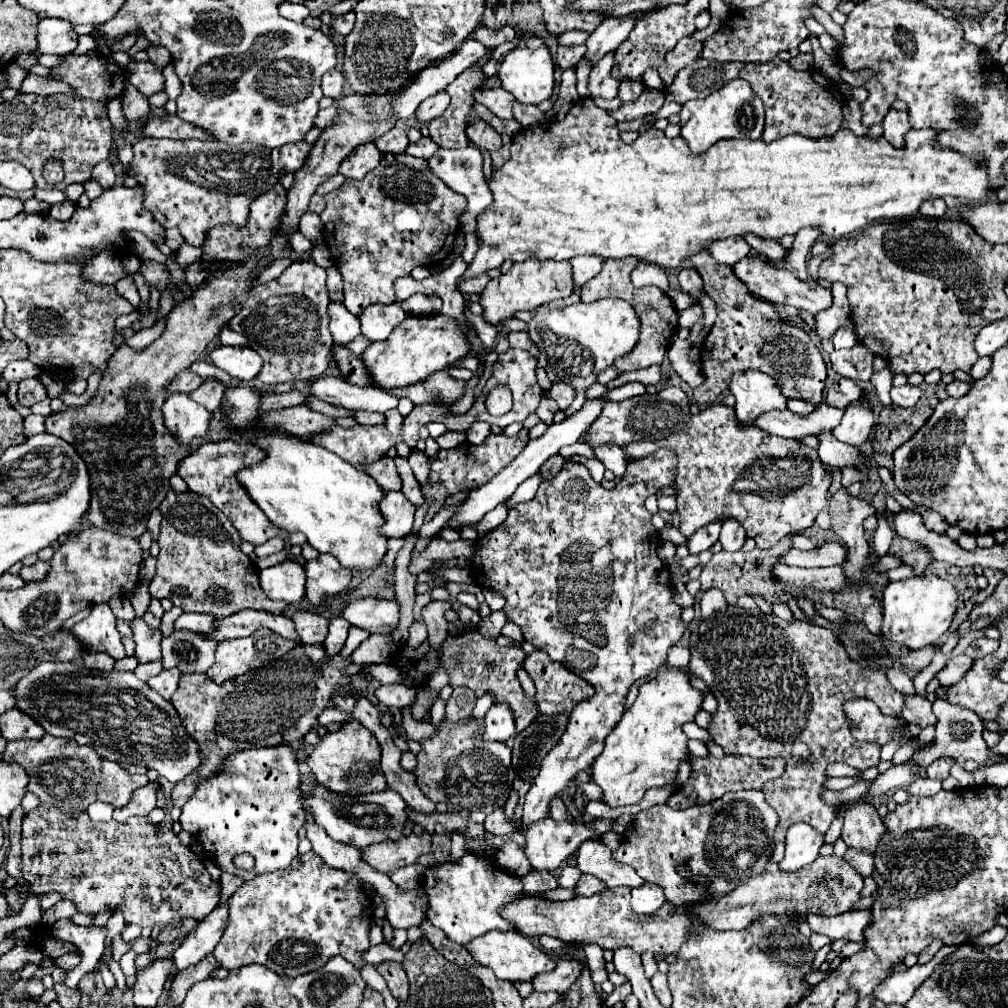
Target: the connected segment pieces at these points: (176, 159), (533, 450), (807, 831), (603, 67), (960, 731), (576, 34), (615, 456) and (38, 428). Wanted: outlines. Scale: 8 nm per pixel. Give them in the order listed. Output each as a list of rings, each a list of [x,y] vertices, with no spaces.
[[[142,139],[134,145],[132,177],[144,187],[146,209],[154,213],[156,221],[164,229],[180,229],[188,245],[200,245],[206,231],[218,223],[246,225],[248,205],[256,195],[268,191],[284,173],[296,173],[310,147],[306,141],[270,149],[256,143],[234,147],[198,139]]]
[[[602,399],[586,401],[584,407],[582,407],[576,415],[572,415],[570,419],[566,419],[566,421],[562,421],[562,423],[550,425],[548,431],[546,431],[542,437],[528,441],[526,447],[522,449],[522,453],[518,455],[518,459],[514,459],[506,469],[502,469],[490,483],[486,483],[486,485],[482,485],[482,487],[476,487],[474,491],[470,491],[468,499],[462,503],[462,507],[456,511],[456,515],[450,519],[448,527],[456,527],[456,529],[458,529],[462,523],[476,523],[476,521],[482,519],[482,515],[486,515],[488,511],[492,511],[496,505],[500,505],[500,503],[504,503],[506,499],[510,499],[522,481],[526,481],[528,477],[532,477],[552,455],[558,455],[558,449],[560,449],[560,447],[572,445],[572,443],[578,441],[578,437],[584,433],[584,429],[588,429],[588,427],[598,419],[598,415],[600,415],[600,411],[602,411],[602,405],[604,405]]]
[[[794,823],[786,835],[786,855],[780,861],[782,871],[798,871],[818,857],[824,835],[808,823]]]
[[[614,51],[606,53],[600,61],[594,63],[592,73],[590,73],[590,83],[588,83],[592,97],[602,97],[602,99],[614,99],[616,97],[620,81],[612,75],[614,65],[616,65]]]
[[[942,699],[934,701],[934,715],[938,717],[938,725],[936,725],[936,739],[932,741],[932,745],[924,747],[922,751],[918,751],[912,761],[914,763],[922,763],[922,767],[928,767],[934,759],[938,757],[952,757],[952,759],[972,759],[978,765],[988,765],[992,759],[998,759],[998,753],[992,753],[992,749],[986,745],[986,741],[982,739],[982,731],[984,731],[984,723],[982,719],[960,705],[952,705],[946,703]]]
[[[568,31],[568,33],[562,33],[562,35],[558,37],[560,45],[566,45],[566,47],[582,45],[586,39],[588,39],[588,33],[584,33],[584,31]]]
[[[596,445],[592,447],[594,451],[594,457],[600,459],[604,463],[606,469],[610,469],[616,477],[622,477],[624,471],[626,471],[626,457],[624,457],[624,451],[622,447],[618,445]]]
[[[28,415],[28,417],[24,419],[24,435],[26,435],[26,437],[32,437],[32,435],[44,433],[44,431],[46,431],[46,427],[44,427],[44,417],[40,417],[40,415]]]

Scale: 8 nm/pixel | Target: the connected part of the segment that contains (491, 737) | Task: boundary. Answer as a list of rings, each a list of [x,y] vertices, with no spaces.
[[[506,703],[492,705],[490,711],[484,715],[482,723],[482,741],[500,741],[506,743],[510,737],[514,737],[516,727],[514,727],[514,715]]]

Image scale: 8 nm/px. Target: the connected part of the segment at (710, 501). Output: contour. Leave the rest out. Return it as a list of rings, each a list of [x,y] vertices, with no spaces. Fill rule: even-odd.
[[[720,403],[702,409],[698,415],[692,415],[688,425],[668,439],[630,443],[626,447],[626,455],[640,459],[660,447],[670,447],[678,455],[678,477],[674,487],[678,489],[676,511],[680,515],[680,533],[684,537],[688,537],[698,527],[716,521],[718,515],[732,515],[742,523],[746,535],[752,537],[760,549],[770,549],[782,537],[812,527],[816,515],[826,507],[830,475],[824,471],[824,465],[814,449],[798,443],[796,439],[790,441],[776,435],[766,435],[764,431],[758,431],[758,427],[738,427],[734,411]]]

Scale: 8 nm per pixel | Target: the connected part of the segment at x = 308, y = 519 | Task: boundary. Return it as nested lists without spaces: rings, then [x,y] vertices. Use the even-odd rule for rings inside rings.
[[[226,387],[226,421],[234,429],[238,429],[248,441],[268,453],[262,463],[242,469],[238,473],[238,479],[246,487],[248,495],[282,531],[302,531],[316,551],[334,555],[342,567],[378,567],[388,551],[388,537],[380,533],[384,517],[378,509],[384,491],[366,471],[360,473],[356,467],[352,467],[332,451],[326,451],[324,447],[306,443],[294,435],[284,435],[280,431],[260,431],[256,423],[260,417],[258,399],[258,389]]]

